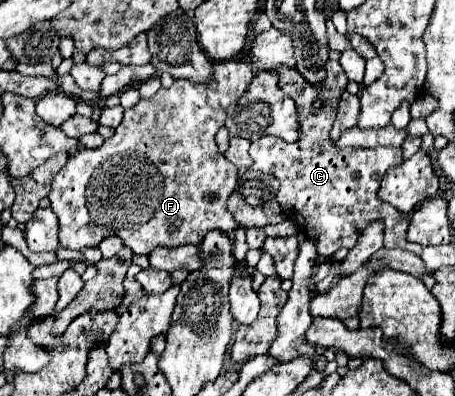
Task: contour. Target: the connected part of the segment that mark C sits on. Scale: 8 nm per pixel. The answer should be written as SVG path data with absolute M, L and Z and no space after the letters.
M327 60L325 78L319 82L319 88L317 88L317 84L309 84L309 80L297 68L291 68L291 66L279 66L279 68L275 68L275 74L279 76L279 88L297 104L297 112L301 118L301 136L297 142L293 143L287 143L271 135L263 136L251 144L249 154L253 158L251 170L269 172L281 182L279 192L277 192L277 200L283 208L283 216L287 220L295 222L315 242L317 254L323 258L329 258L341 246L353 248L357 238L361 236L361 232L375 220L383 220L383 224L385 224L385 248L403 248L403 250L409 250L409 252L419 256L423 246L413 244L405 238L407 226L409 226L407 216L403 216L401 212L395 212L395 220L393 220L393 208L389 204L383 204L377 198L379 180L385 176L385 170L399 166L399 162L403 162L401 150L399 148L383 148L383 146L373 148L373 150L367 150L367 148L339 150L339 148L335 148L335 142L329 138L329 130L331 130L333 120L335 120L333 114L337 110L339 96L347 84L347 76L345 76L341 64L337 60Z

